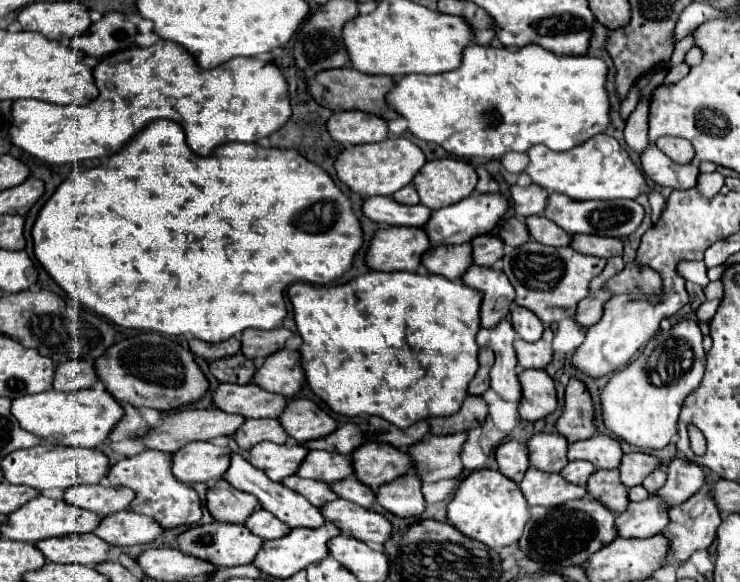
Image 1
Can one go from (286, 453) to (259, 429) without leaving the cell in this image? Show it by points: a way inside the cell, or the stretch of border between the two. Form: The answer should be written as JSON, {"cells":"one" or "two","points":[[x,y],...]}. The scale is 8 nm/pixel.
{"cells":"two","points":[[250,451],[254,446],[256,446],[256,444],[259,444],[260,442],[270,441],[274,444],[285,444],[287,443],[287,441],[290,440]]}

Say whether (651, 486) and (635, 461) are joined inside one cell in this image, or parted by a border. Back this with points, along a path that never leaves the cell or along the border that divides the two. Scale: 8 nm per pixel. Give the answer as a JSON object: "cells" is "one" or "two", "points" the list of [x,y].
{"cells":"two","points":[[641,485],[641,483],[652,472],[654,472],[654,470],[664,467]]}

